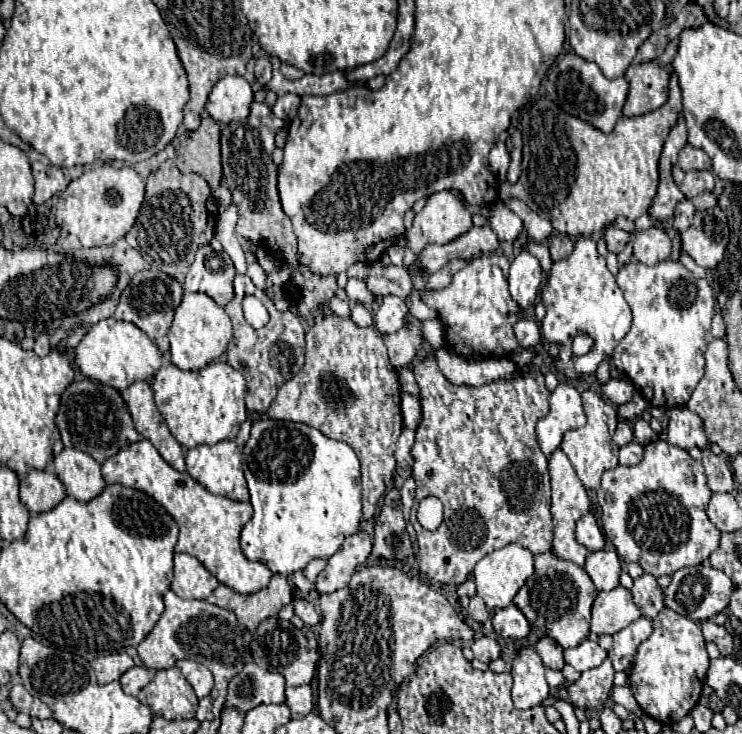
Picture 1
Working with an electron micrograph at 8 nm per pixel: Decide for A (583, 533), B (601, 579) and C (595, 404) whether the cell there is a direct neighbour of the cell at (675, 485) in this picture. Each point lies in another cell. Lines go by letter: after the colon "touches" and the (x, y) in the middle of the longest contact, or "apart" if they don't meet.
A: touches (602, 530)
B: touches (618, 554)
C: touches (602, 475)

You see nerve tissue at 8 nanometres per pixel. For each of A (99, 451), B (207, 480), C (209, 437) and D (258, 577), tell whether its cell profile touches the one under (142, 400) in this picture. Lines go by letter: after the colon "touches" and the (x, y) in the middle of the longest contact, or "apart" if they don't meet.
A: touches (131, 416)
B: touches (184, 460)
C: touches (164, 418)
D: touches (162, 456)

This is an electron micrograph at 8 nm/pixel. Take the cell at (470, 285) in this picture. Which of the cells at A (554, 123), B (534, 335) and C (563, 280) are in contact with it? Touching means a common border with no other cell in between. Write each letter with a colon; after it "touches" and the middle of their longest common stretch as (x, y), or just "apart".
A: apart
B: touches (514, 333)
C: apart

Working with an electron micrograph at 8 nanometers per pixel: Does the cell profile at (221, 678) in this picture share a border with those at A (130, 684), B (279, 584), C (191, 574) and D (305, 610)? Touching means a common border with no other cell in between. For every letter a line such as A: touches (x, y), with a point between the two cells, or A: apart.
A: touches (150, 668)
B: touches (230, 611)
C: touches (185, 597)
D: apart

